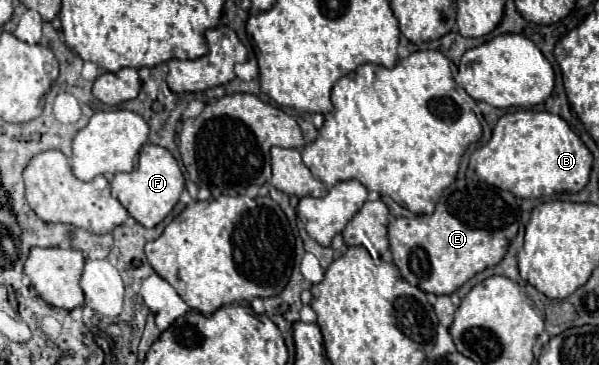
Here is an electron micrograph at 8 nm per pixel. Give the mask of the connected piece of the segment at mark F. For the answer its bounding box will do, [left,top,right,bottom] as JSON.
[111,144,185,228]

